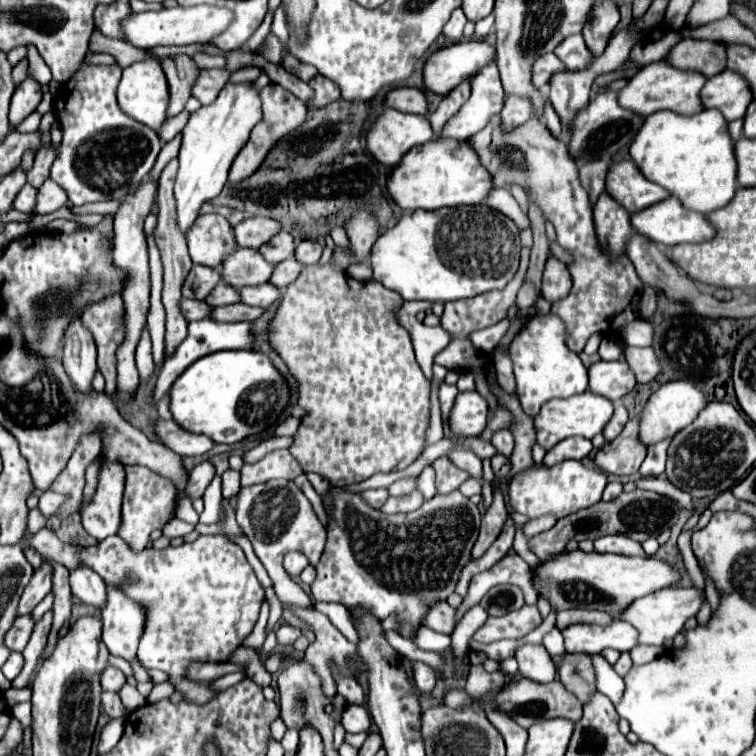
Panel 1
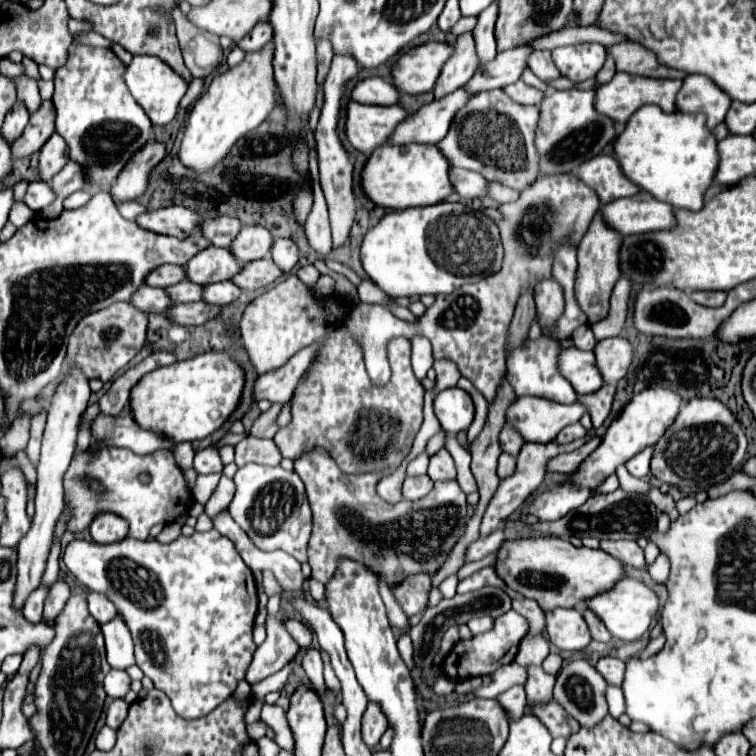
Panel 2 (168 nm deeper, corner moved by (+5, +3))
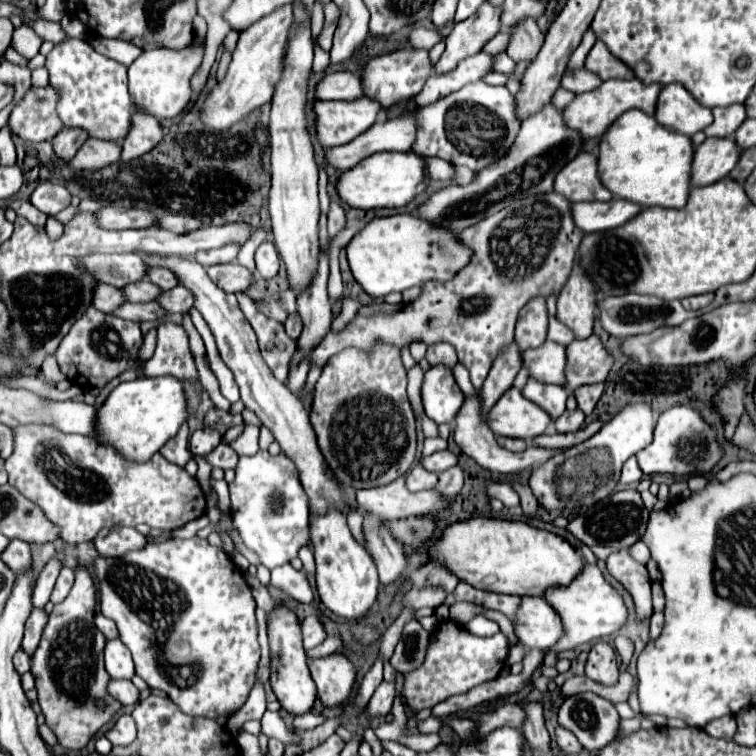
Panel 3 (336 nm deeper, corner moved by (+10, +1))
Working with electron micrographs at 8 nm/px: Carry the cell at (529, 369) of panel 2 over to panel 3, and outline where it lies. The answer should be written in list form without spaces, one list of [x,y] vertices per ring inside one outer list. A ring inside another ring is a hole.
[[[530,377],[522,389],[522,395],[526,399],[534,401],[536,405],[540,405],[544,411],[548,411],[552,415],[552,419],[560,417],[566,411],[568,393],[560,385],[548,385],[548,383],[542,383],[542,381],[536,381],[534,377]]]

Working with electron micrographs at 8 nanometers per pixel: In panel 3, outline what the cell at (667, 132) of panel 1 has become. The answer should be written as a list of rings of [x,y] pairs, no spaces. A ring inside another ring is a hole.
[[[626,111],[612,123],[602,135],[598,159],[600,179],[616,197],[640,203],[642,207],[658,205],[682,209],[688,203],[694,159],[692,139],[674,129],[666,129],[644,111]]]

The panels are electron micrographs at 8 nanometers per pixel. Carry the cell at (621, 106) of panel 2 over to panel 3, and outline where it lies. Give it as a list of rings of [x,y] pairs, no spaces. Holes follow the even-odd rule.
[[[608,79],[594,91],[576,95],[576,99],[564,109],[564,121],[568,123],[568,127],[576,127],[580,131],[580,135],[584,135],[586,139],[602,137],[608,131],[608,127],[628,109],[640,109],[648,115],[654,115],[660,91],[662,91],[662,85],[658,85],[658,83],[646,85],[640,79],[632,79],[632,81]]]

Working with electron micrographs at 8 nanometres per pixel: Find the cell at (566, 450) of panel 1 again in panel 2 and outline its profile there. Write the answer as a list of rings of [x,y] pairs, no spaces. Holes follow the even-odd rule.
[[[573,423],[573,425],[565,427],[565,429],[561,429],[561,433],[555,437],[555,441],[557,443],[569,443],[569,441],[573,441],[577,437],[583,437],[583,435],[587,435],[585,427],[581,423]]]

